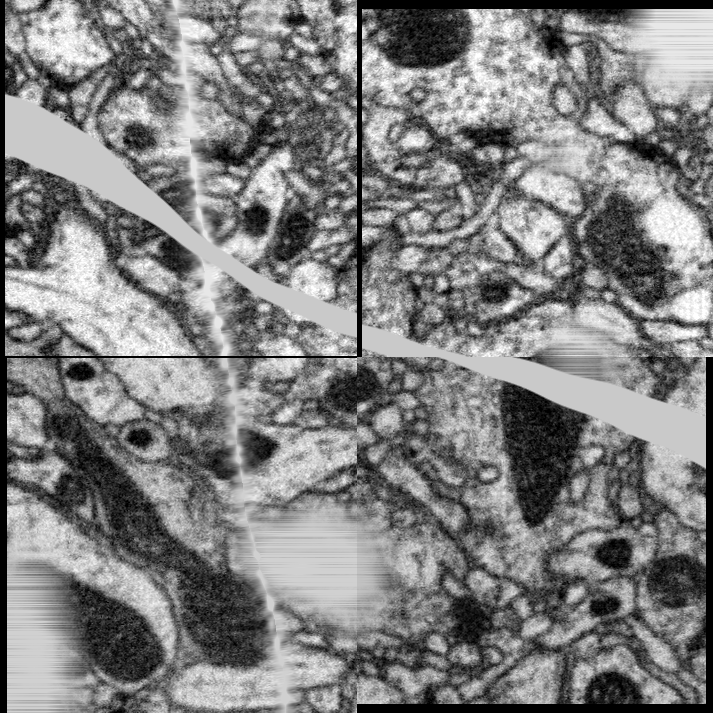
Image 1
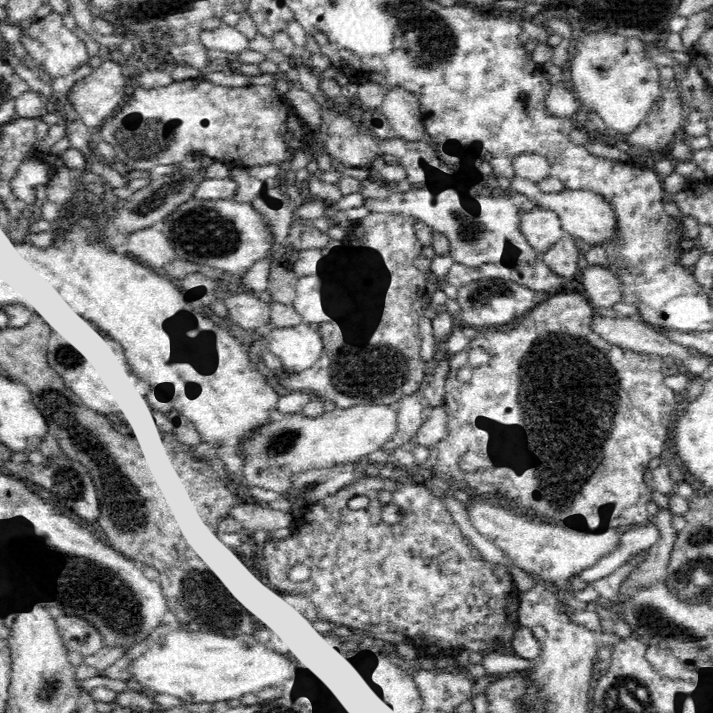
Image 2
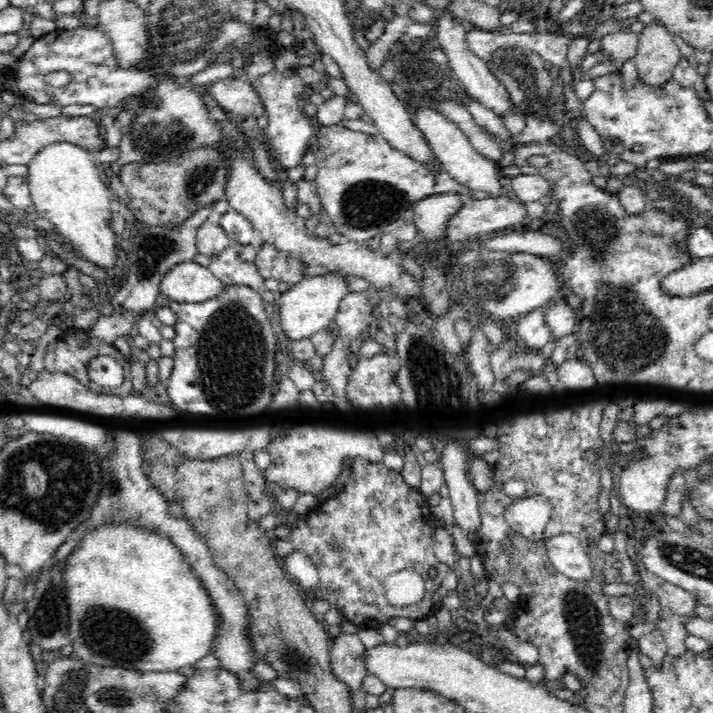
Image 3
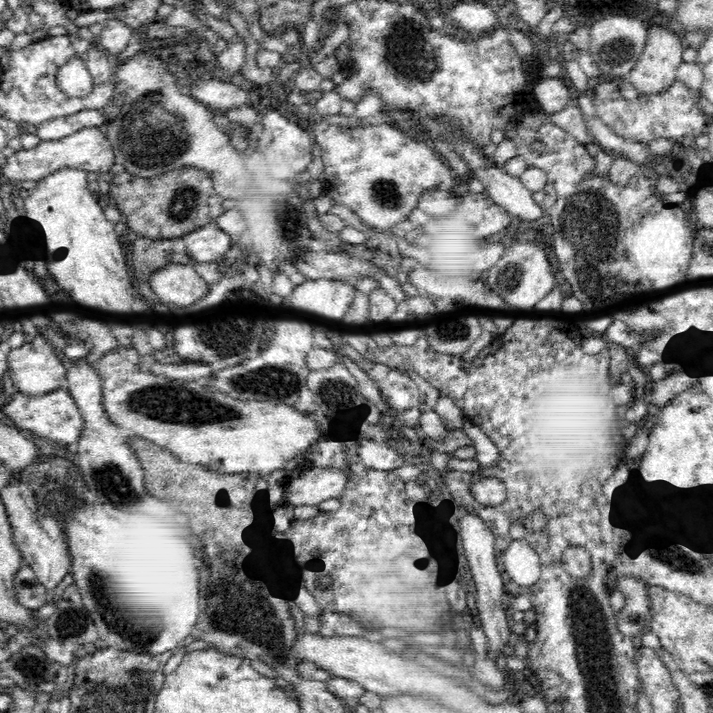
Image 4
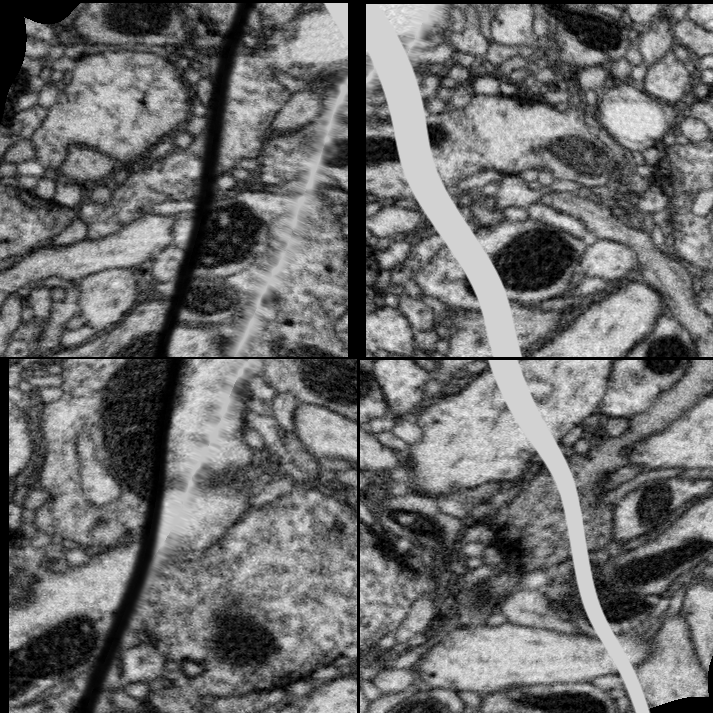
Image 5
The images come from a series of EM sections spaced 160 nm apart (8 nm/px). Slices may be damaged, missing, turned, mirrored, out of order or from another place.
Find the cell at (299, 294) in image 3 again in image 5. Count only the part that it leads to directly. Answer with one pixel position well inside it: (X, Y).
(387, 329)

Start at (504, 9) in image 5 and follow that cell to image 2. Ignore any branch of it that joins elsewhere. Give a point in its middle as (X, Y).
(227, 39)

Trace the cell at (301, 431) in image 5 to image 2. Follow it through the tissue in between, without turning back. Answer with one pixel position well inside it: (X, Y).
(292, 444)

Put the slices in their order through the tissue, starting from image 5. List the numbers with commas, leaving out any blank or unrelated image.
5, 2, 1, 4, 3

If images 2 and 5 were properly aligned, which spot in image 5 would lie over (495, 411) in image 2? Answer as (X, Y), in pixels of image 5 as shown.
(203, 408)

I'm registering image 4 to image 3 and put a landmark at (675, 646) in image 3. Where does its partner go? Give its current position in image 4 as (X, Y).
(690, 670)

